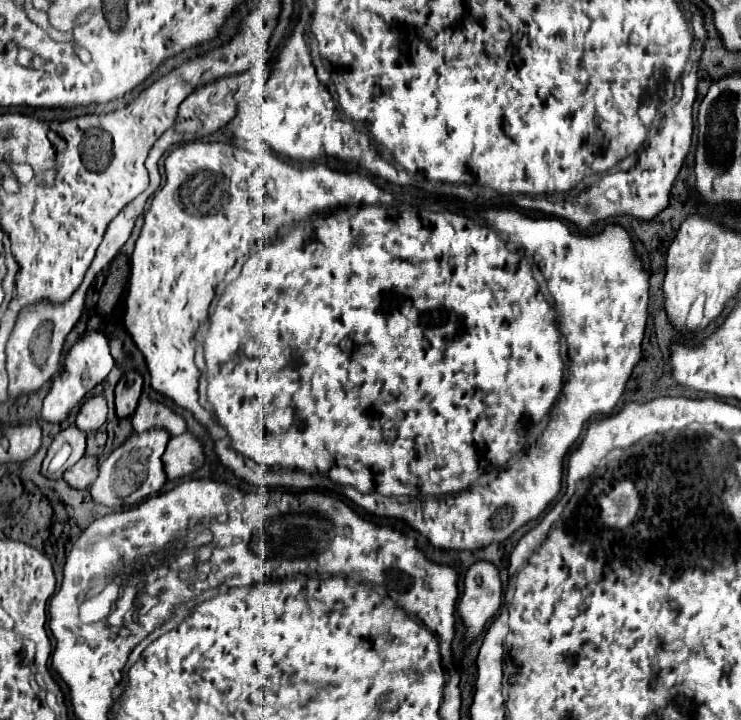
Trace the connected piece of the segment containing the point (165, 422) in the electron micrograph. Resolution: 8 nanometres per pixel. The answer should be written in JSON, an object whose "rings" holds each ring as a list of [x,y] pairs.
{"rings":[[[149,396],[139,398],[139,406],[133,414],[133,430],[149,430],[149,428],[167,428],[171,436],[177,436],[187,430],[183,416],[175,414],[159,400],[151,400]]]}

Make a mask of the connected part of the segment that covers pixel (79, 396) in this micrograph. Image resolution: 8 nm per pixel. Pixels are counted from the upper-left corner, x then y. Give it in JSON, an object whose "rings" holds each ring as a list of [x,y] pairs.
{"rings":[[[87,330],[83,336],[71,346],[63,360],[63,368],[51,380],[51,388],[43,400],[41,418],[47,422],[63,422],[69,416],[69,410],[83,400],[83,396],[99,382],[103,382],[113,368],[113,356],[109,354],[109,340],[99,330]]]}

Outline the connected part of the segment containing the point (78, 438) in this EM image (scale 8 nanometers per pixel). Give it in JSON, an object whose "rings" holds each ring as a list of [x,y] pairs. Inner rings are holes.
{"rings":[[[69,426],[69,428],[61,430],[61,432],[55,436],[55,440],[51,442],[49,450],[47,450],[47,456],[45,456],[45,460],[43,460],[43,474],[47,474],[49,462],[51,462],[51,458],[55,456],[55,452],[59,450],[59,446],[61,446],[63,442],[69,442],[71,448],[73,448],[73,452],[71,452],[69,460],[67,460],[67,462],[65,462],[65,464],[55,472],[55,476],[61,476],[69,466],[73,466],[73,464],[75,464],[75,462],[85,454],[85,440],[87,440],[85,432],[81,432],[81,430],[75,428],[75,426]]]}

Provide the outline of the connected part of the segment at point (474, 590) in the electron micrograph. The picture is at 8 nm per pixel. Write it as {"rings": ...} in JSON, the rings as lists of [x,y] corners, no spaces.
{"rings":[[[477,560],[465,574],[465,590],[459,600],[459,614],[467,628],[465,644],[469,644],[485,624],[501,608],[501,578],[499,568],[493,562]]]}

